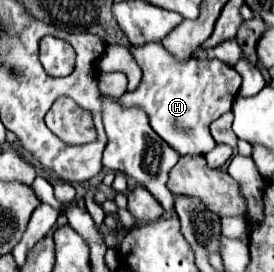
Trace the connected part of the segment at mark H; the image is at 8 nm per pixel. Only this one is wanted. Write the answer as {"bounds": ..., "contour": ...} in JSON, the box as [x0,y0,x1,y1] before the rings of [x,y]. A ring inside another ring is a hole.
{"bounds":[114,42,240,156],"contour":[[[156,42],[146,46],[130,46],[128,50],[136,58],[144,76],[136,92],[114,98],[114,102],[120,106],[132,104],[142,108],[150,116],[150,126],[156,134],[180,156],[208,154],[216,146],[208,126],[232,108],[232,102],[240,90],[240,74],[220,60],[190,58],[188,62],[178,64],[164,50],[164,46]]]}

